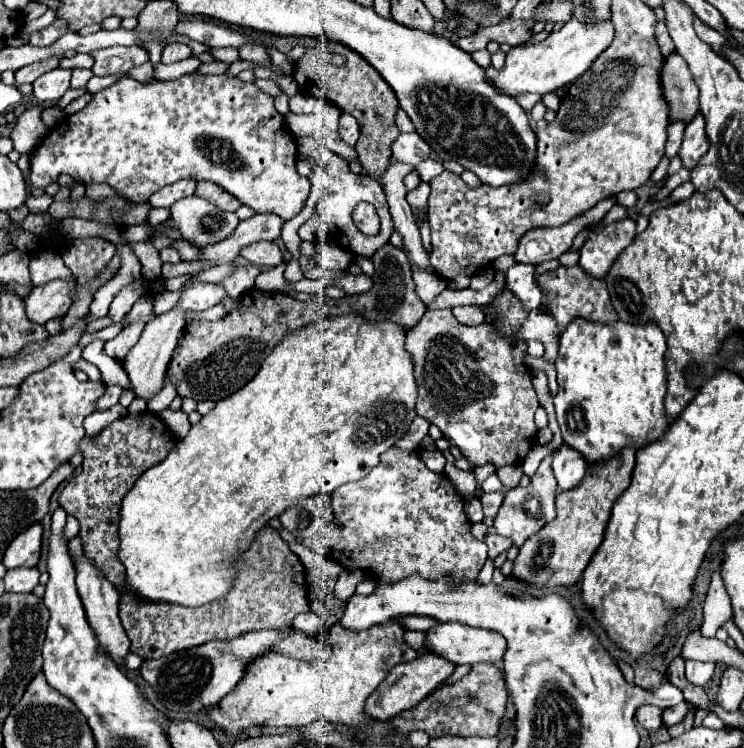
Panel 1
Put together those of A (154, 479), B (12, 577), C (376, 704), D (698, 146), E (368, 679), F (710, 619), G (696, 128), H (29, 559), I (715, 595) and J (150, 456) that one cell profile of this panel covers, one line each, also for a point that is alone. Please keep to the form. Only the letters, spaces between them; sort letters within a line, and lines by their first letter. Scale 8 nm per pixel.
A
B
C
D G
E
F I
H
J

